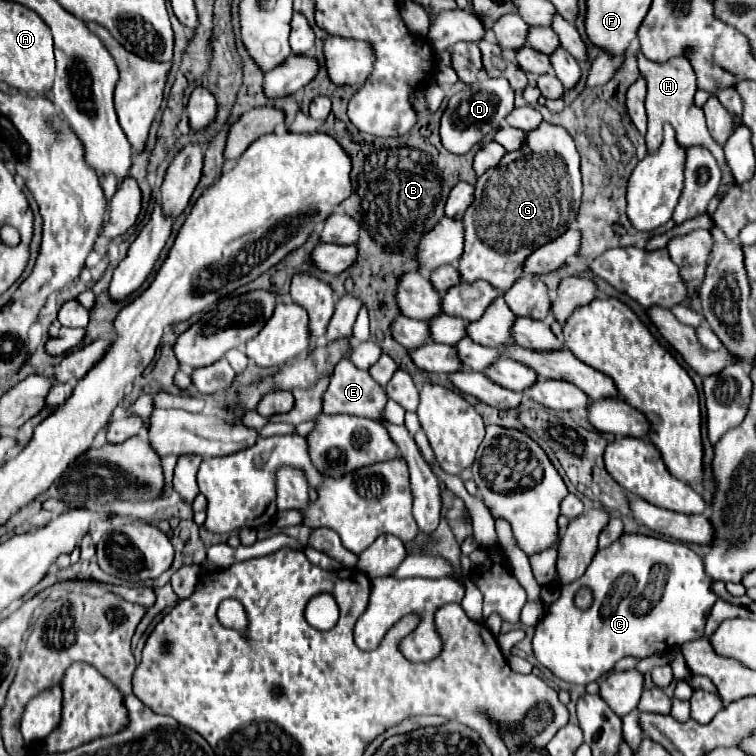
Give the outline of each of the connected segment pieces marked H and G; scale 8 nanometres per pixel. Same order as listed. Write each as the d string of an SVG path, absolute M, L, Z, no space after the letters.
M639 55L639 69L641 69L641 75L645 77L645 83L647 83L647 99L645 99L645 109L647 109L645 141L647 141L647 149L655 151L661 145L661 141L663 141L663 125L671 123L677 129L677 141L681 141L681 145L685 145L685 147L705 145L713 153L713 157L719 163L722 171L722 180L716 196L725 196L735 179L726 164L723 147L719 147L709 137L709 131L705 127L703 109L697 107L695 101L693 101L695 91L697 91L697 77L695 77L695 71L693 71L689 59L687 57L673 57L667 63L655 65L653 61L649 61L643 55Z
M543 121L533 133L527 133L523 149L507 153L501 165L477 179L475 201L463 217L465 251L459 261L463 281L485 279L507 291L521 277L525 259L573 225L581 195L579 153L573 139L565 129Z

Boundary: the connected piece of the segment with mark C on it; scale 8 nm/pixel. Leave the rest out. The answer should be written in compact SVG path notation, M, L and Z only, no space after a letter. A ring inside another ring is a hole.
M625 533L609 549L597 551L583 577L563 585L559 599L547 607L549 611L545 613L543 621L535 627L533 653L535 659L541 665L545 665L551 673L555 673L559 679L573 685L587 685L611 673L615 663L627 655L635 655L643 659L653 653L663 653L673 645L683 645L685 641L693 641L701 637L703 635L701 615L703 615L703 631L705 631L707 611L711 611L715 601L717 597L711 591L711 579L703 569L703 561L687 545L663 541L657 537ZM653 571L665 571L665 581L661 581L661 585L655 583L655 579L651 577ZM583 585L589 585L595 595L595 601L587 611L577 609L573 601L577 589Z

